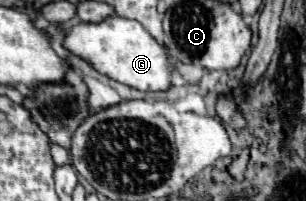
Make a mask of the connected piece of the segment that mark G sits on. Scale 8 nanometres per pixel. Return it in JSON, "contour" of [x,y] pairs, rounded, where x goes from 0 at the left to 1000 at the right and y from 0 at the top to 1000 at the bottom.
{"contour":[[[359,80],[327,119],[255,119],[216,139],[209,229],[288,299],[301,338],[359,378],[379,408],[418,418],[464,458],[549,458],[562,438],[562,299],[536,219],[523,219],[503,179],[490,179],[464,119],[444,100]]]}

